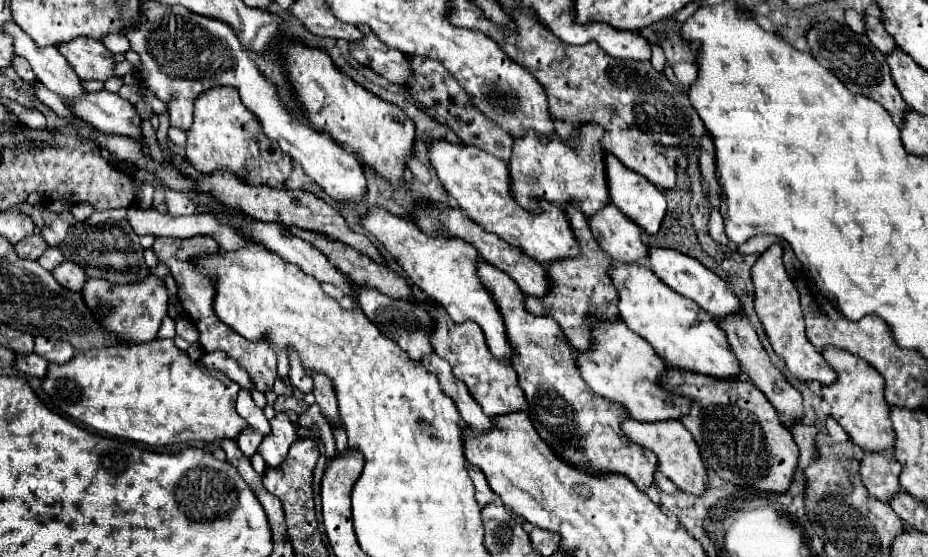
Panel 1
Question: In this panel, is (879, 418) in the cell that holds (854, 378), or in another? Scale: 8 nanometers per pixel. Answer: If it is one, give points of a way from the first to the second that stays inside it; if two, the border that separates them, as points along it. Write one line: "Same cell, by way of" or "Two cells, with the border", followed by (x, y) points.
Same cell, by way of (877, 393)

